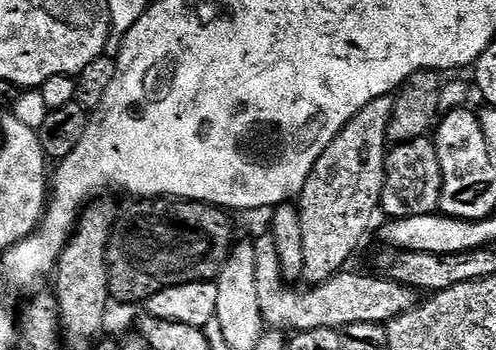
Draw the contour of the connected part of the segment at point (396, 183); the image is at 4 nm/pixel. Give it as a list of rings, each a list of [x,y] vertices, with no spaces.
[[[432,139],[407,140],[403,144],[393,144],[385,154],[386,186],[381,192],[380,211],[394,220],[412,216],[428,216],[438,211],[441,202],[441,171],[437,158],[437,146]]]

